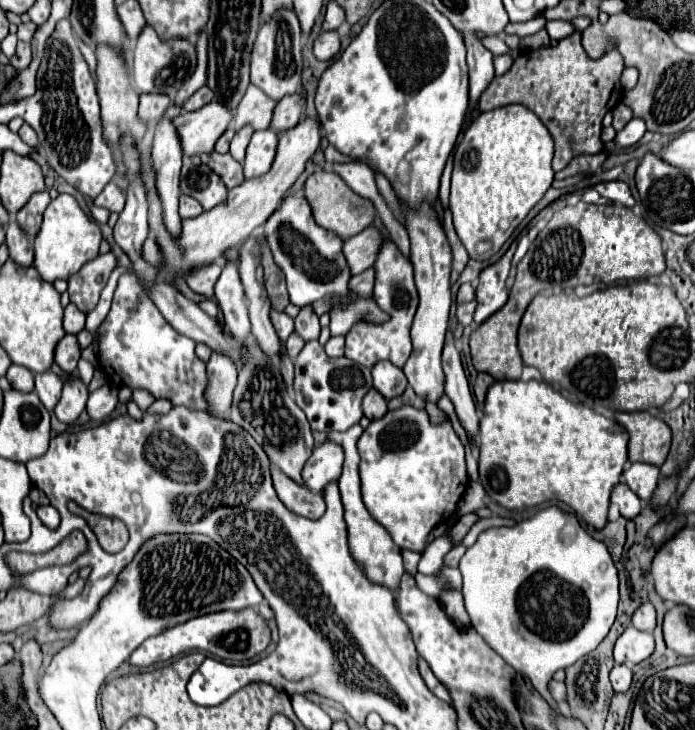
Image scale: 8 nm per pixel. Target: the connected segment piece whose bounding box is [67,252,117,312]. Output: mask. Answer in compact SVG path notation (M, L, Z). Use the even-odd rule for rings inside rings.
M111 252L87 262L75 276L69 278L69 290L67 292L71 296L71 302L79 310L91 312L97 306L99 294L105 288L111 272L115 268L117 268L117 256Z

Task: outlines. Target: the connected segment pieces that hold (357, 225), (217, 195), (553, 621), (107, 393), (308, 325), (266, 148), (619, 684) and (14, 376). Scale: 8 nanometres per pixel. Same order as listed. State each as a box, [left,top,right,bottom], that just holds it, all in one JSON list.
[[305,170,377,240],[181,160,227,210],[459,506,619,702],[85,384,119,422],[295,306,321,342],[243,130,279,178],[611,664,631,692],[7,364,33,392]]

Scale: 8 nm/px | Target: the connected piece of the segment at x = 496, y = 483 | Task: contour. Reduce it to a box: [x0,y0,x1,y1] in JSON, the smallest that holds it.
[479,380,627,530]

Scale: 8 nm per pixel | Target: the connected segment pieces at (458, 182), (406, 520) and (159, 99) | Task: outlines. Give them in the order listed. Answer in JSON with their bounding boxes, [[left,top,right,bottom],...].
[[451,104,553,260],[357,408,467,552],[139,94,171,122]]

